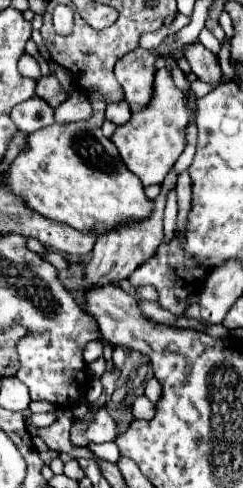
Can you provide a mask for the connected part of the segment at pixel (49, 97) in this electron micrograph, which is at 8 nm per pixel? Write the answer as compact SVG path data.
M45 75L45 77L37 79L35 95L39 95L41 99L45 99L51 107L57 107L59 103L63 103L67 99L67 93L61 91L59 81L57 81L55 75Z

